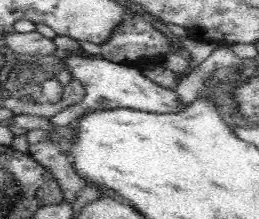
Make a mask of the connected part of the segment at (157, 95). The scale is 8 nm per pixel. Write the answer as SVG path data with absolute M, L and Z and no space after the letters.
M70 55L66 60L73 71L73 77L82 81L86 87L86 96L80 105L64 108L63 111L49 118L47 137L54 144L61 144L57 129L66 127L72 119L79 117L84 111L92 109L113 109L116 107L132 107L158 114L178 114L188 108L176 89L166 88L146 77L142 70L130 64L116 64L102 58L89 59Z

